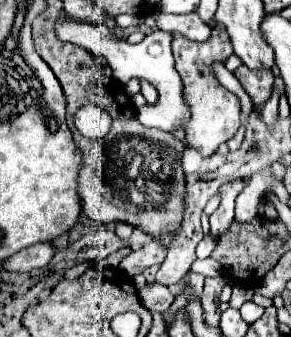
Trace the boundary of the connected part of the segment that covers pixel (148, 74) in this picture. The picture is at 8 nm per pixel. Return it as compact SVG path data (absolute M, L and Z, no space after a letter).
M60 18L58 20L58 38L62 42L70 42L70 44L78 44L82 48L86 48L88 52L92 52L94 56L104 56L114 72L114 78L118 82L124 84L124 74L126 76L136 76L142 80L148 80L160 94L158 104L154 106L138 106L136 108L136 120L142 126L148 128L160 128L170 132L176 126L182 126L184 120L188 120L188 108L184 108L184 100L182 100L182 82L180 76L174 68L174 58L172 58L172 34L164 32L164 30L154 30L152 34L148 34L140 44L128 44L126 40L118 40L114 36L114 32L104 26L104 24L92 24L92 22L76 22L76 20L68 20L68 18Z

